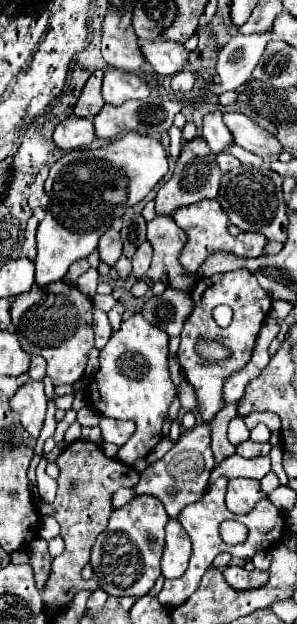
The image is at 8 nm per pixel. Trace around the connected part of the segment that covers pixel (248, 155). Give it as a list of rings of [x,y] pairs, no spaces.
[[[231,145],[231,147],[227,149],[227,153],[235,155],[235,157],[237,157],[242,164],[251,164],[255,167],[260,167],[263,162],[261,157],[249,151],[243,151],[239,145]]]

